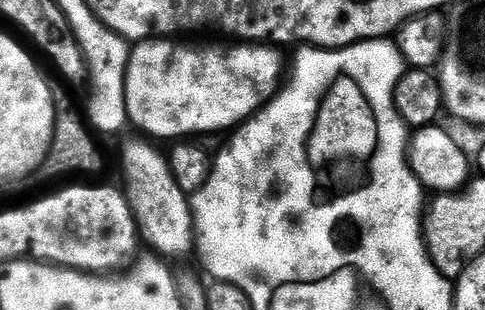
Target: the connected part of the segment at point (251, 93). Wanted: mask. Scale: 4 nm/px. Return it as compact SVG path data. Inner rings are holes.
M144 41L140 47L131 52L128 56L128 68L124 78L124 100L128 106L128 118L131 126L141 127L144 131L149 131L152 135L157 135L160 139L172 139L177 137L192 137L195 131L220 131L223 127L235 128L252 118L257 111L261 110L265 101L271 100L277 94L278 86L276 82L280 79L280 55L276 51L271 51L268 45L236 45L240 47L187 47L184 41Z

